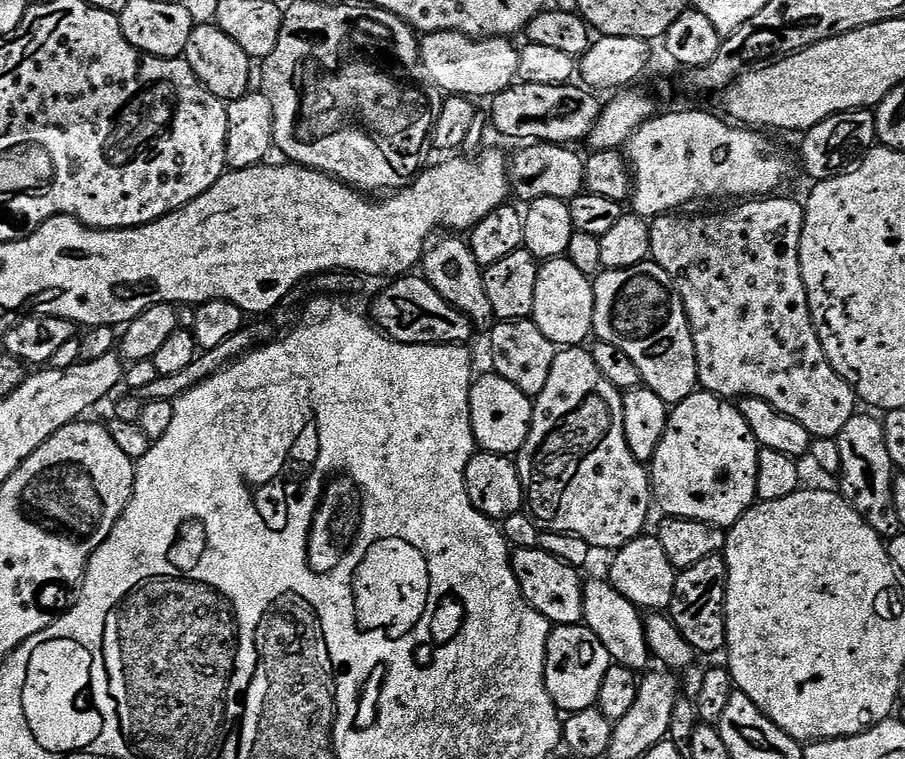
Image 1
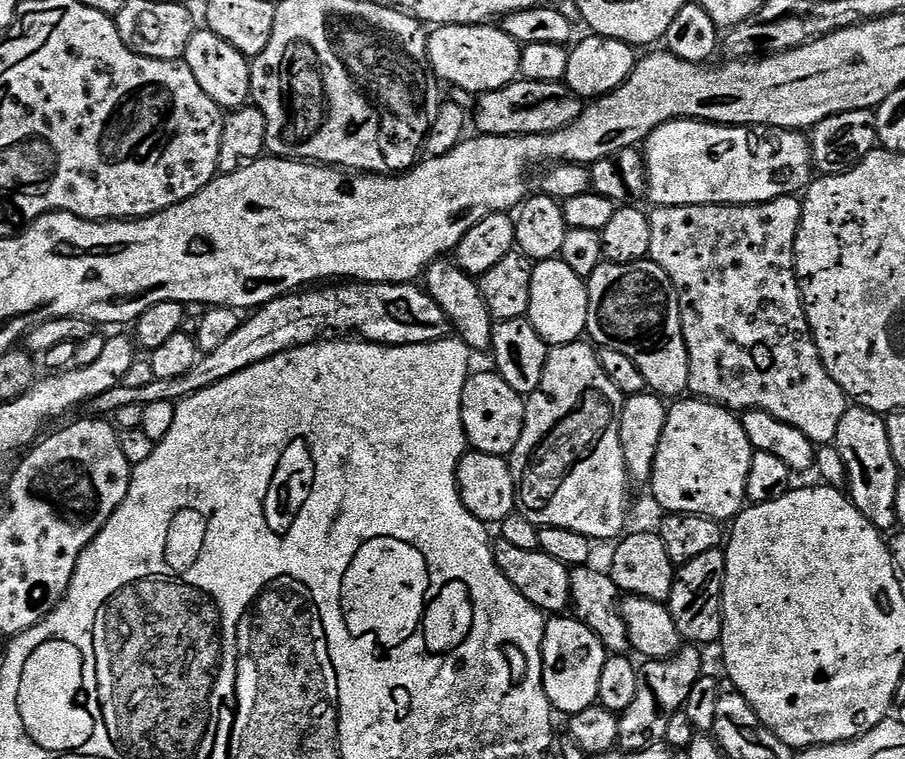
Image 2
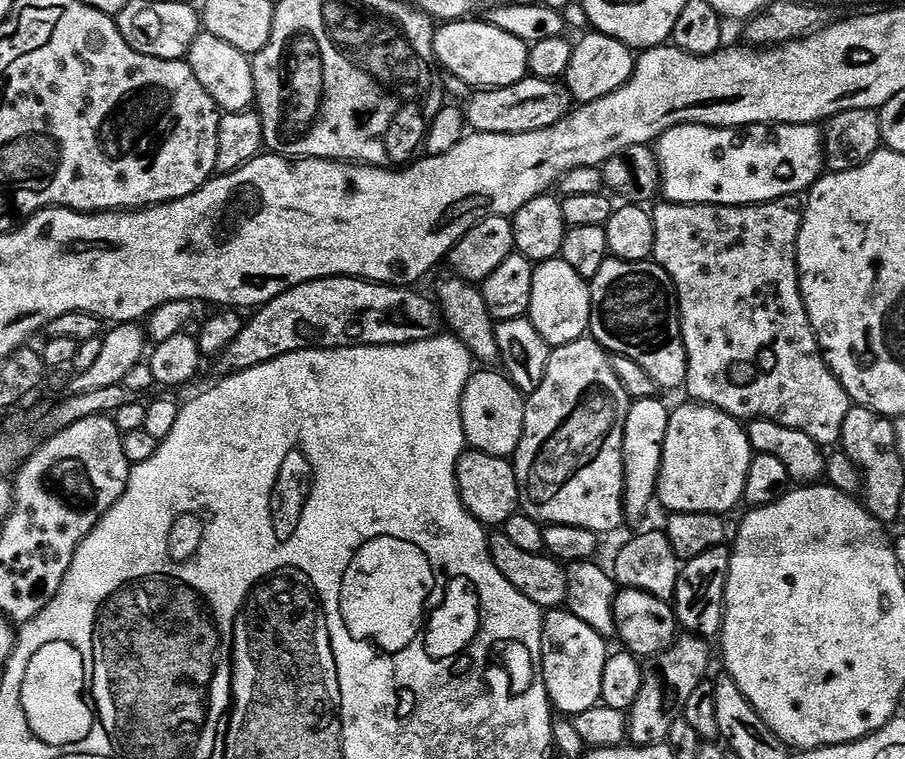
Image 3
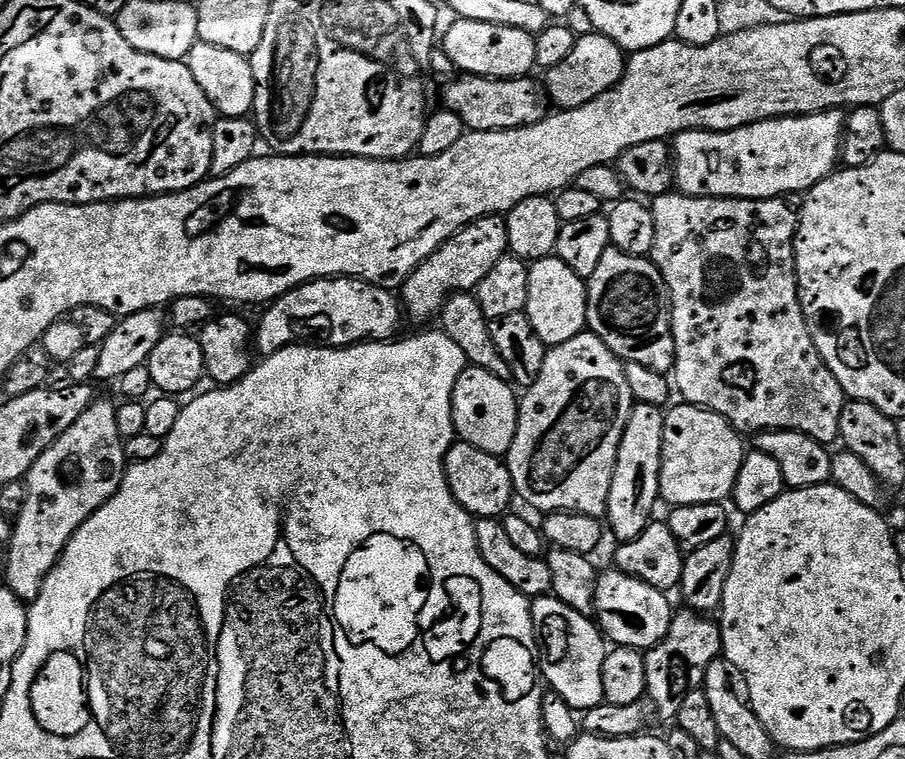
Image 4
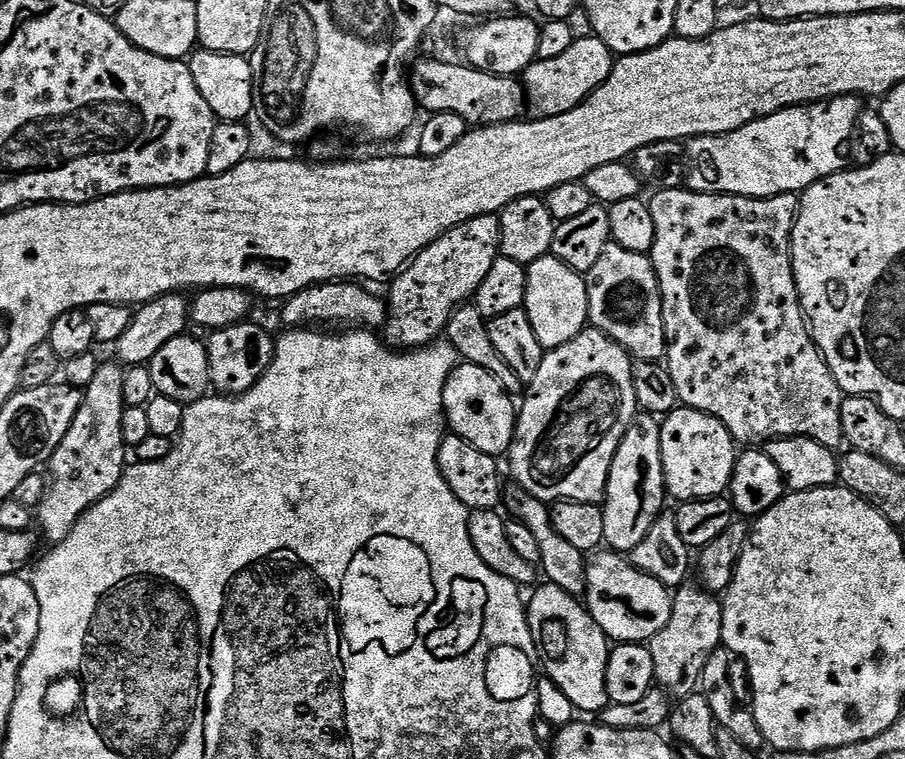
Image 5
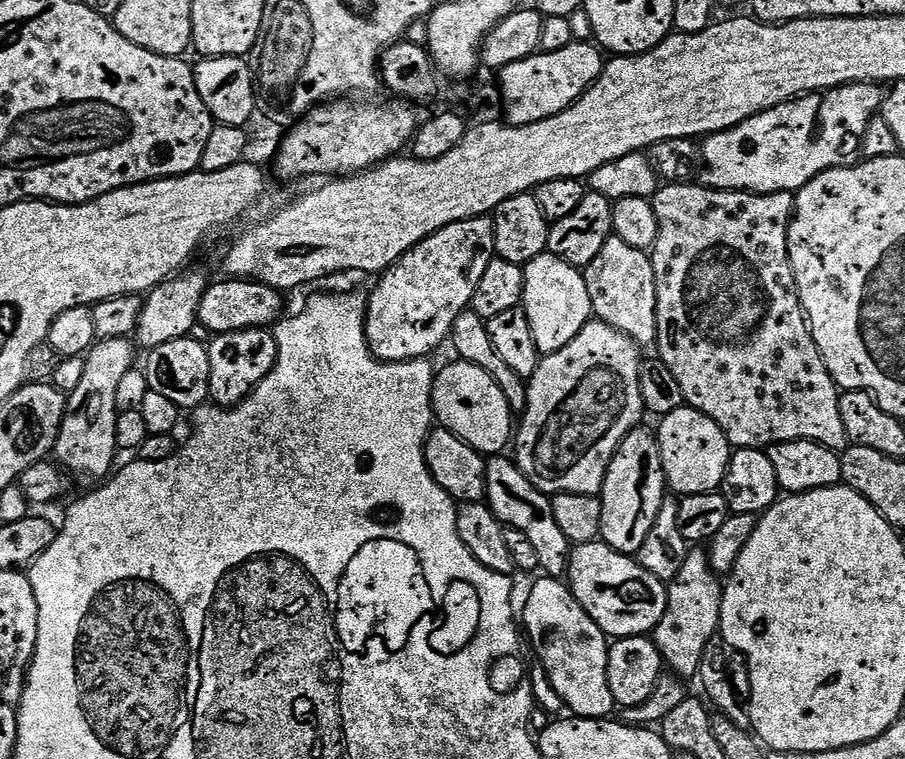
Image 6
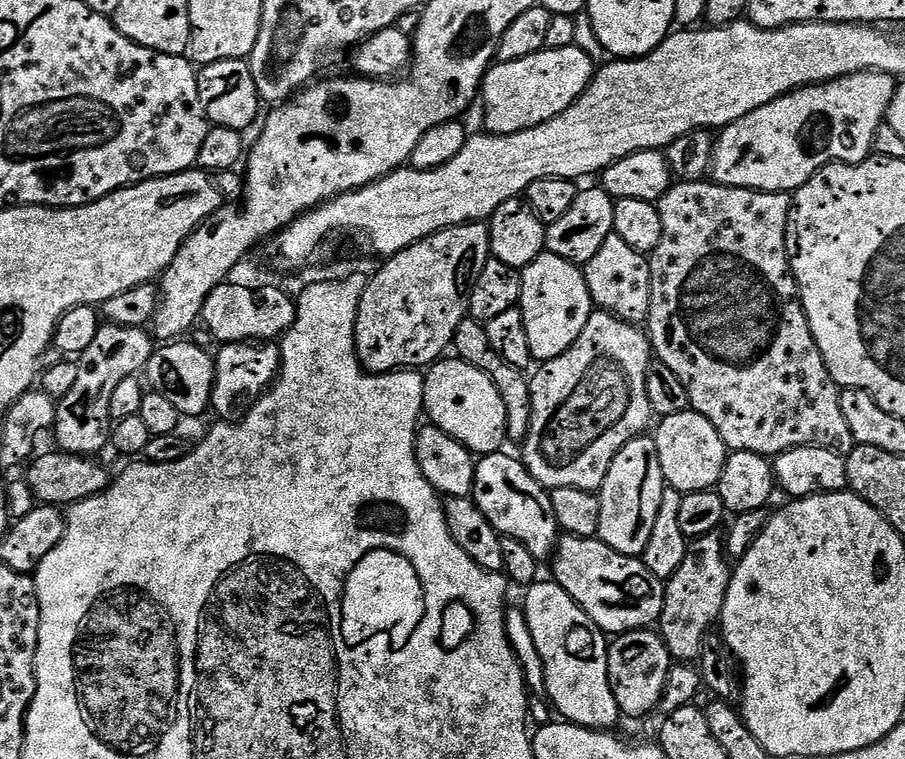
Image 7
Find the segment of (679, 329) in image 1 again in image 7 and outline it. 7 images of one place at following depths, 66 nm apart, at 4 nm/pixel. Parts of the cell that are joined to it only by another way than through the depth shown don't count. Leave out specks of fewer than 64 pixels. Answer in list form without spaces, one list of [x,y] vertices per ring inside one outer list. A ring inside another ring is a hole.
[[[615,235],[606,238],[598,254],[594,254],[594,258],[590,258],[590,262],[582,268],[593,305],[628,324],[643,325],[648,319],[652,285],[648,262],[649,257],[645,253],[634,250],[634,246],[622,242],[622,238]]]

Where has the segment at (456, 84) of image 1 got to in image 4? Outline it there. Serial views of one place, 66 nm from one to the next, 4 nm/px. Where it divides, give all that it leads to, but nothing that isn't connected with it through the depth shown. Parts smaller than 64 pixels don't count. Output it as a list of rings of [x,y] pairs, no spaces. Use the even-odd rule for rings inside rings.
[[[453,19],[444,36],[444,52],[454,67],[470,76],[488,76],[491,80],[515,80],[529,75],[536,68],[536,38],[526,30],[514,30],[514,26],[494,26],[490,22],[470,22]]]

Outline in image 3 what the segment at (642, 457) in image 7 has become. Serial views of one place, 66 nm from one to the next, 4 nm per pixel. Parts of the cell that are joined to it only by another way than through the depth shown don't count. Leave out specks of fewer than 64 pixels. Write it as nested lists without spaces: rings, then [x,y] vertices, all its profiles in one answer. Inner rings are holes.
[[[632,400],[628,406],[624,427],[624,514],[628,518],[642,515],[656,500],[656,483],[670,415],[669,405],[664,405],[662,400]]]

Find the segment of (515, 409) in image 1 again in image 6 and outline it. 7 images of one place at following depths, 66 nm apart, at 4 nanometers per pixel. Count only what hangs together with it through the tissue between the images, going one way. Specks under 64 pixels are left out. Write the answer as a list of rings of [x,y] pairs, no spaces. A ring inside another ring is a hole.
[[[461,359],[455,363],[436,372],[432,387],[432,410],[439,427],[450,429],[481,454],[503,453],[514,436],[514,413],[506,402],[506,394],[486,370]]]

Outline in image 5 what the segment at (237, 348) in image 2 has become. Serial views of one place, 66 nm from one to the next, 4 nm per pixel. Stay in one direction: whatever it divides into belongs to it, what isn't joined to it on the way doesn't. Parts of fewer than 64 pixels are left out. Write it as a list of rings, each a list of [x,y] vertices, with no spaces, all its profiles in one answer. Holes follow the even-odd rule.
[[[325,282],[314,284],[311,288],[304,288],[283,301],[284,320],[287,327],[292,330],[304,330],[309,326],[324,326],[320,324],[341,324],[344,330],[380,330],[384,327],[384,321],[388,314],[388,305],[380,300],[372,292],[359,288],[356,282]]]

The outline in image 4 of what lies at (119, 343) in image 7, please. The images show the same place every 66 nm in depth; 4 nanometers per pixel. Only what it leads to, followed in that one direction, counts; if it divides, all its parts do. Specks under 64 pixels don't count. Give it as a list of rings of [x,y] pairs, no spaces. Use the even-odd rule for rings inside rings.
[[[97,398],[66,430],[57,436],[49,448],[40,455],[38,462],[28,471],[23,481],[24,501],[20,511],[14,516],[12,539],[7,545],[8,561],[4,564],[6,586],[19,600],[31,602],[38,598],[43,580],[64,553],[64,547],[70,538],[90,517],[104,505],[118,490],[126,471],[126,457],[124,455],[124,437],[118,434],[118,418],[116,417],[117,405],[108,400]]]

